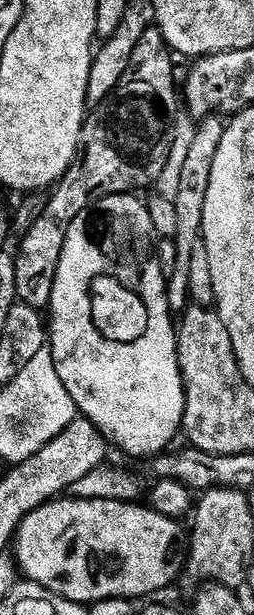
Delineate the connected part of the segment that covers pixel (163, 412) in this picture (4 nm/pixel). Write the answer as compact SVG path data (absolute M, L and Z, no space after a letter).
M135 194L106 195L97 198L74 221L68 230L66 245L62 249L62 257L58 261L58 273L54 277L54 293L50 304L50 346L54 357L54 365L58 369L58 377L62 377L62 385L66 385L66 393L70 393L76 402L77 412L83 418L89 419L104 435L113 448L125 451L136 459L147 460L149 457L163 455L175 441L176 435L181 434L184 426L184 410L186 409L186 393L184 392L184 378L180 372L178 349L176 348L177 324L174 313L168 305L168 281L164 279L159 261L154 257L157 250L158 236L154 225L150 221L150 213L143 202L136 200Z

